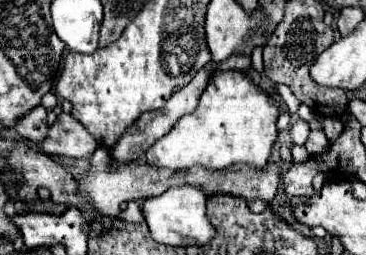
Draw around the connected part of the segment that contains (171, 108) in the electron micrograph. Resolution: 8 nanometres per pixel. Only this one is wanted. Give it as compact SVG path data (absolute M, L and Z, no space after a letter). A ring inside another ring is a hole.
M234 54L234 56L230 56L226 62L220 62L220 64L210 62L208 66L204 66L204 70L200 70L200 72L192 78L192 82L190 82L186 88L178 90L178 92L174 94L174 98L170 98L162 108L142 114L132 126L128 126L128 128L126 128L126 134L122 134L122 138L120 138L120 140L116 142L116 146L112 148L110 158L114 158L114 162L134 162L136 158L140 158L140 156L150 148L150 144L154 144L154 140L158 140L160 136L168 134L168 130L178 122L180 116L190 114L190 112L196 108L196 104L198 104L198 100L200 100L200 94L202 94L202 90L206 88L212 70L238 70L238 72L248 72L248 70L250 70L250 58L248 58L248 56L238 56L238 54Z

